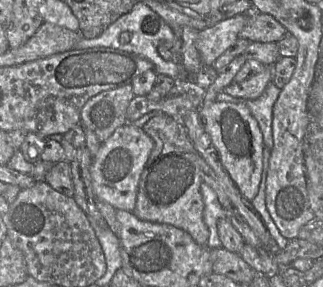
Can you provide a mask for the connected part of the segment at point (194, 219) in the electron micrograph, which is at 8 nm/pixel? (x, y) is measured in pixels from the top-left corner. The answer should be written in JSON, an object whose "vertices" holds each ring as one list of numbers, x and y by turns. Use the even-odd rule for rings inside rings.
{"vertices":[[161,113,142,127,154,141,138,184,137,200,132,211,139,219,164,223,180,228,202,246,205,246,209,230,204,222,204,202,200,186,203,182,196,160,195,147,180,118]]}

